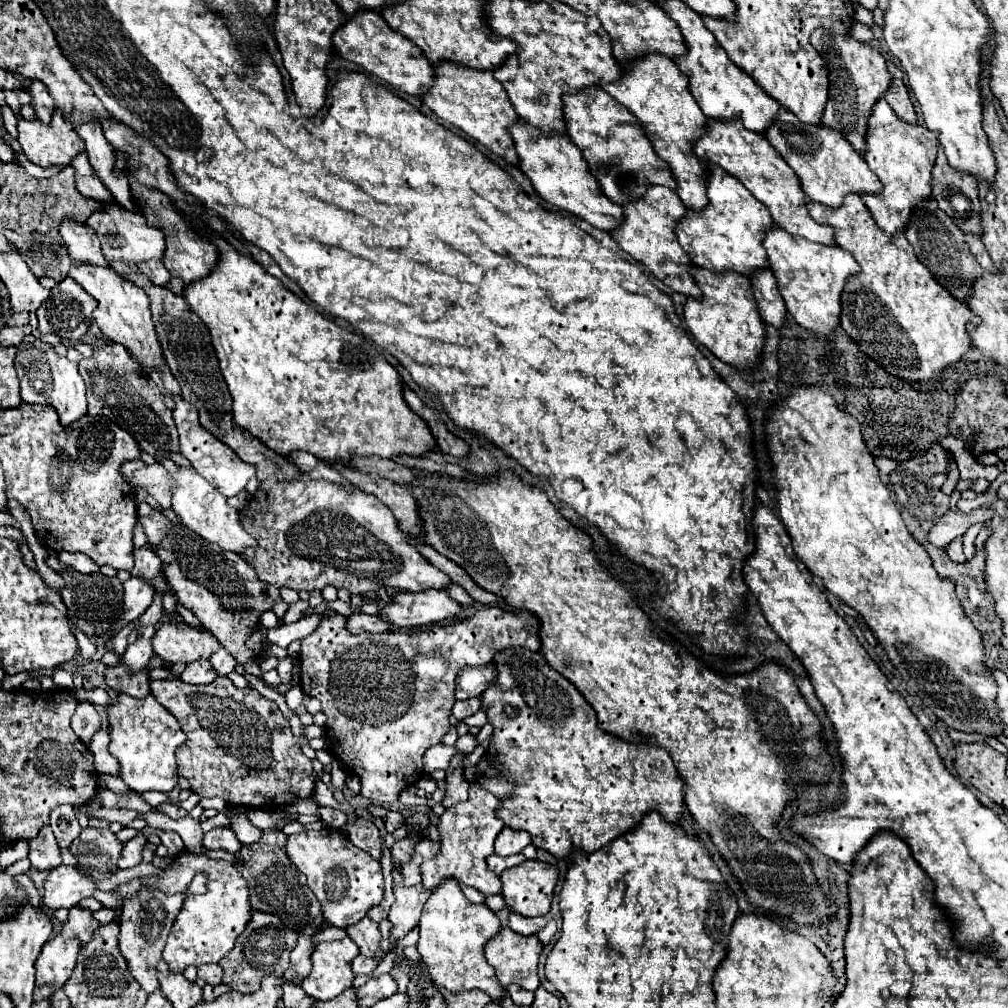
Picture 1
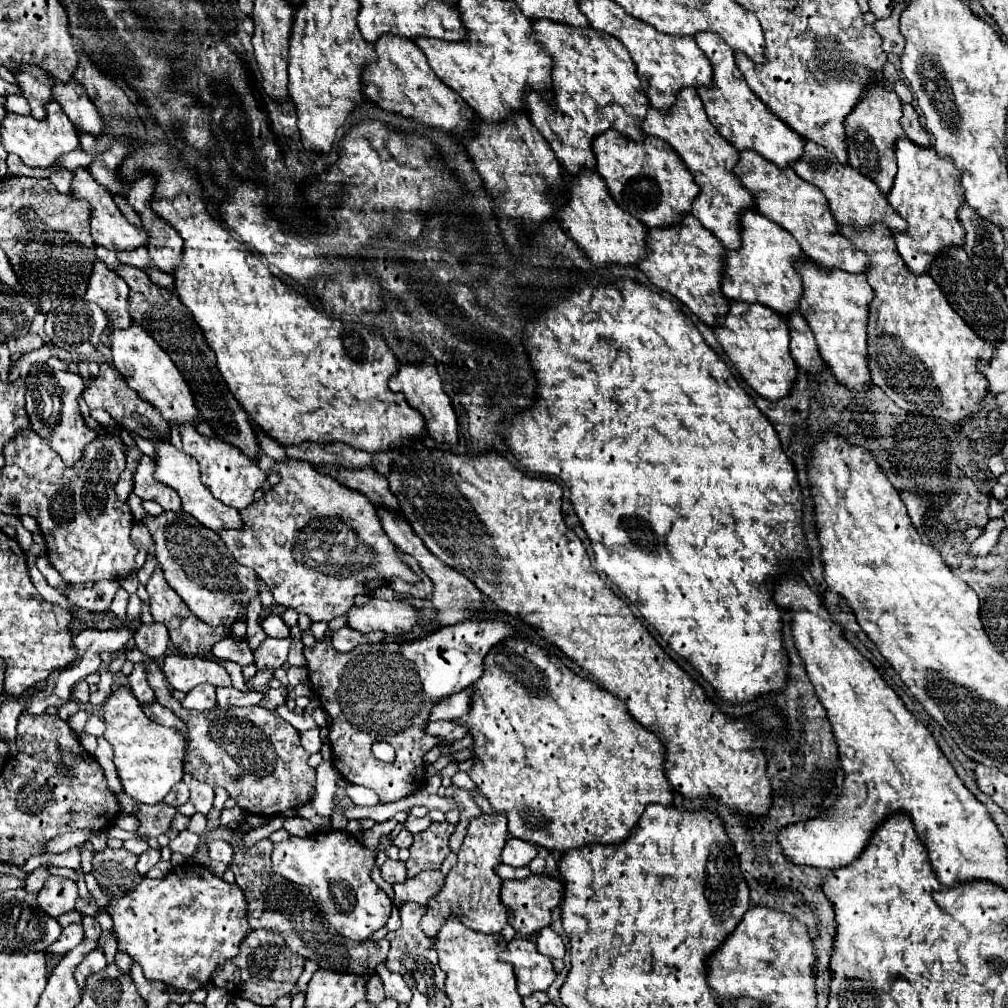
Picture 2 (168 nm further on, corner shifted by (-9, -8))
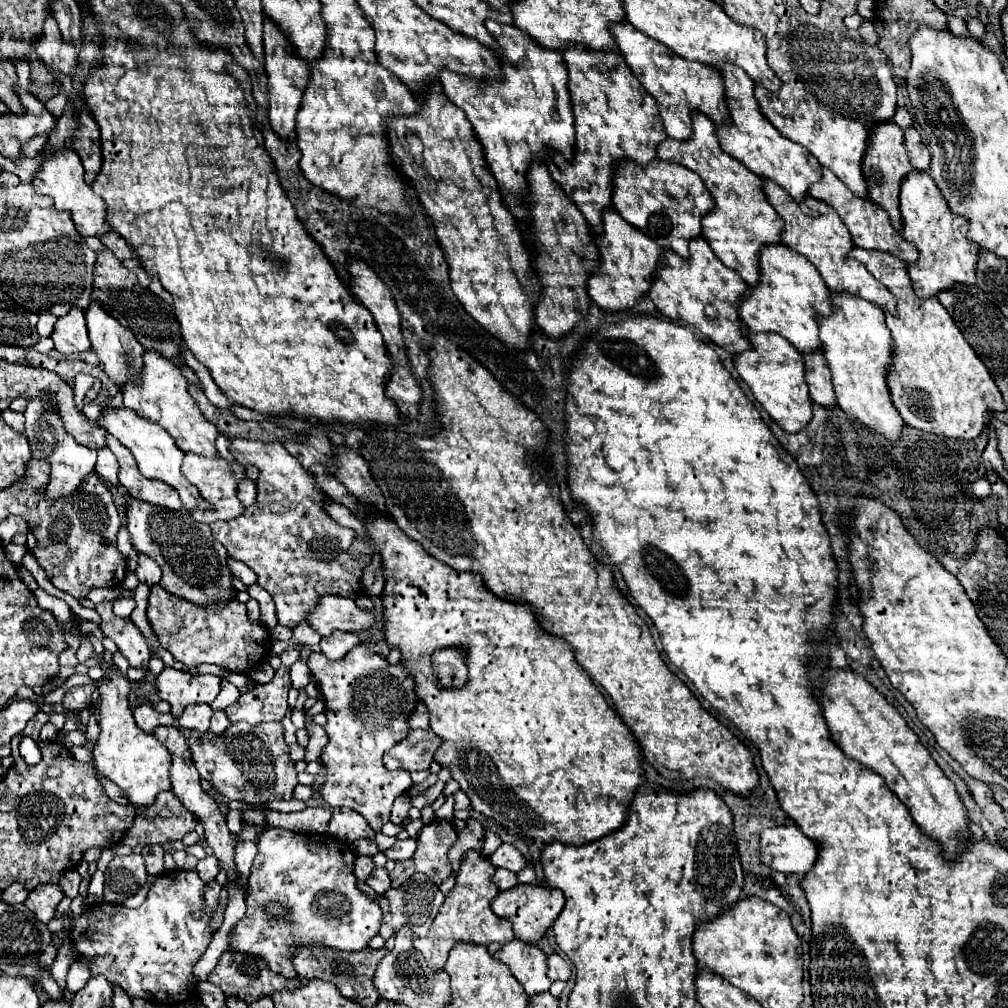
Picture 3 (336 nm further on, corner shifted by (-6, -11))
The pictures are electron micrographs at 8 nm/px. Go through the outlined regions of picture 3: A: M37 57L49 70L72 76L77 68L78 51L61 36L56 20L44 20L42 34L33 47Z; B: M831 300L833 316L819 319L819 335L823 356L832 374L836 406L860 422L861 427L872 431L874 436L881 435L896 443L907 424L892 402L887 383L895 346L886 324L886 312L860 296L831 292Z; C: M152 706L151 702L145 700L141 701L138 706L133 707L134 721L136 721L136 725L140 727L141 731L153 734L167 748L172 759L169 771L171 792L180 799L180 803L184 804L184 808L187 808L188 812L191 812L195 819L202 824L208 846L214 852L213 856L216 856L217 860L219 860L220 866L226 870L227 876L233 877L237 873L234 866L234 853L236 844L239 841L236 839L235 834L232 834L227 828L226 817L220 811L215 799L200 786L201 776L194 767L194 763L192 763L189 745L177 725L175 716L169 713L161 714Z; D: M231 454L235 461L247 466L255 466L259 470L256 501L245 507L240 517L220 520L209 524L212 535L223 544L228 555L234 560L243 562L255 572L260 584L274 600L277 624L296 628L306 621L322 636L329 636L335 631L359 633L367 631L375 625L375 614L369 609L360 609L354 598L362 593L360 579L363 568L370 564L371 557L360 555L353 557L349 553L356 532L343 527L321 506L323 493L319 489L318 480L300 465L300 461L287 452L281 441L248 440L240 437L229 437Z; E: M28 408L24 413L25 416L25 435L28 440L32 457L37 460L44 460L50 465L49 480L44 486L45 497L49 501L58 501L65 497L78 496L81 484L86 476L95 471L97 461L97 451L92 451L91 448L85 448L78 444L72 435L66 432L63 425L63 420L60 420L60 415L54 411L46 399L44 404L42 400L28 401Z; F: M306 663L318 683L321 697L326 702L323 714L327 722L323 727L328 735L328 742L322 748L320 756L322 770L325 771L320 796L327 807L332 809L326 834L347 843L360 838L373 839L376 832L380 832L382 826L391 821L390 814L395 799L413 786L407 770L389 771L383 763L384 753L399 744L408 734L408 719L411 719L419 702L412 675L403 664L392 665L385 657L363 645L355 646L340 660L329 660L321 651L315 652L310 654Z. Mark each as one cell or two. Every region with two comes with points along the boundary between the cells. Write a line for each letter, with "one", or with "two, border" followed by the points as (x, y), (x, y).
A: one
B: one
C: two, border (177, 726), (160, 725), (153, 733)
D: two, border (352, 599), (341, 595), (323, 595), (306, 617), (306, 621)
E: one
F: two, border (332, 809), (338, 806), (354, 809), (375, 832)

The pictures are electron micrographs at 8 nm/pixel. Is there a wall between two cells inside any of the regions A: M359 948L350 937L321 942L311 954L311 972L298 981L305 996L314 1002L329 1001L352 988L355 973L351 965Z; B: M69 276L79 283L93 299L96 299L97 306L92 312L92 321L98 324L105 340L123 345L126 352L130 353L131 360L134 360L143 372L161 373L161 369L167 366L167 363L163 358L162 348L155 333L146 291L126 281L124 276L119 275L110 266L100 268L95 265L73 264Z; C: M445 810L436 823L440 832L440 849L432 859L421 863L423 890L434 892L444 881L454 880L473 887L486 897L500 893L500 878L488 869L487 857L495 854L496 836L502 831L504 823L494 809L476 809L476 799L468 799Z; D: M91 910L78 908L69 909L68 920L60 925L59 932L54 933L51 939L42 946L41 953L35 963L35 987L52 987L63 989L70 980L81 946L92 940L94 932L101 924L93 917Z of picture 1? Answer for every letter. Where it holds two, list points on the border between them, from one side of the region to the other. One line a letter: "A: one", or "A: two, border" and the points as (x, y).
A: one
B: one
C: one
D: two, border (59, 931), (65, 938), (74, 938), (81, 945)

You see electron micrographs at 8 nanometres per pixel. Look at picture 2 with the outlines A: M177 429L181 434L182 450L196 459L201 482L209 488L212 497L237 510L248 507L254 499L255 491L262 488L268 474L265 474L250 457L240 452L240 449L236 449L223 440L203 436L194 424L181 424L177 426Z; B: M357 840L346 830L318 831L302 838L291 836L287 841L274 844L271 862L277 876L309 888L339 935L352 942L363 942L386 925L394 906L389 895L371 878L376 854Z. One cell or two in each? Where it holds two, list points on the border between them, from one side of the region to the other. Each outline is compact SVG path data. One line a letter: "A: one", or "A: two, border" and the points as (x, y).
A: one
B: one

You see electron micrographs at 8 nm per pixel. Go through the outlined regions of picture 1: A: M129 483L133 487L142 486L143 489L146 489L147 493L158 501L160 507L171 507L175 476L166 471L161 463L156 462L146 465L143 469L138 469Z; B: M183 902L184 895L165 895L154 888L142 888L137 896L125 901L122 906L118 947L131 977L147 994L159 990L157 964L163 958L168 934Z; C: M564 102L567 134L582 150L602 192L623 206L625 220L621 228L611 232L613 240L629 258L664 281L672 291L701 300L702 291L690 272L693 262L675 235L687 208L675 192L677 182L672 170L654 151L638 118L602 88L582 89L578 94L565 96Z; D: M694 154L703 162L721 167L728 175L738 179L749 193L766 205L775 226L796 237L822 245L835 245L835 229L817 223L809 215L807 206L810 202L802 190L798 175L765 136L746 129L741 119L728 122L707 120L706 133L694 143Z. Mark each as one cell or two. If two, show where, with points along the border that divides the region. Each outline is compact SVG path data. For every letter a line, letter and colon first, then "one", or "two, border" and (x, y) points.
A: one
B: one
C: two, border (674, 190), (663, 185), (653, 184), (640, 199), (623, 206)
D: one

